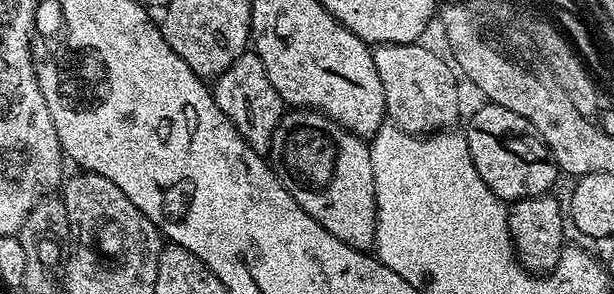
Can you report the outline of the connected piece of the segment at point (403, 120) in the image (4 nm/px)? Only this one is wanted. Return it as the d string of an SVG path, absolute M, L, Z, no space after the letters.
M421 41L382 43L372 48L375 70L379 72L379 81L383 81L385 90L385 114L392 126L402 127L412 135L432 135L452 128L461 111L461 95L457 92L458 72L448 58L440 59L423 44Z

